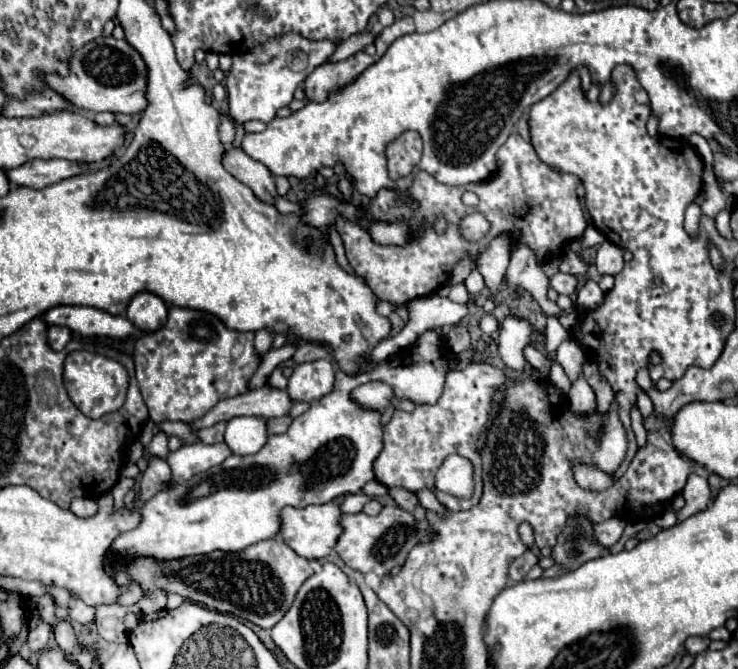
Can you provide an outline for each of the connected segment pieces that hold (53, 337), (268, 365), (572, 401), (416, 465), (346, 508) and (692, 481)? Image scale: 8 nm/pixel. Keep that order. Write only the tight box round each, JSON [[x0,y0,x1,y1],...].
[[49,325,71,351],[249,345,295,389],[567,375,595,415],[373,361,507,511],[341,493,373,513],[677,473,711,521]]

